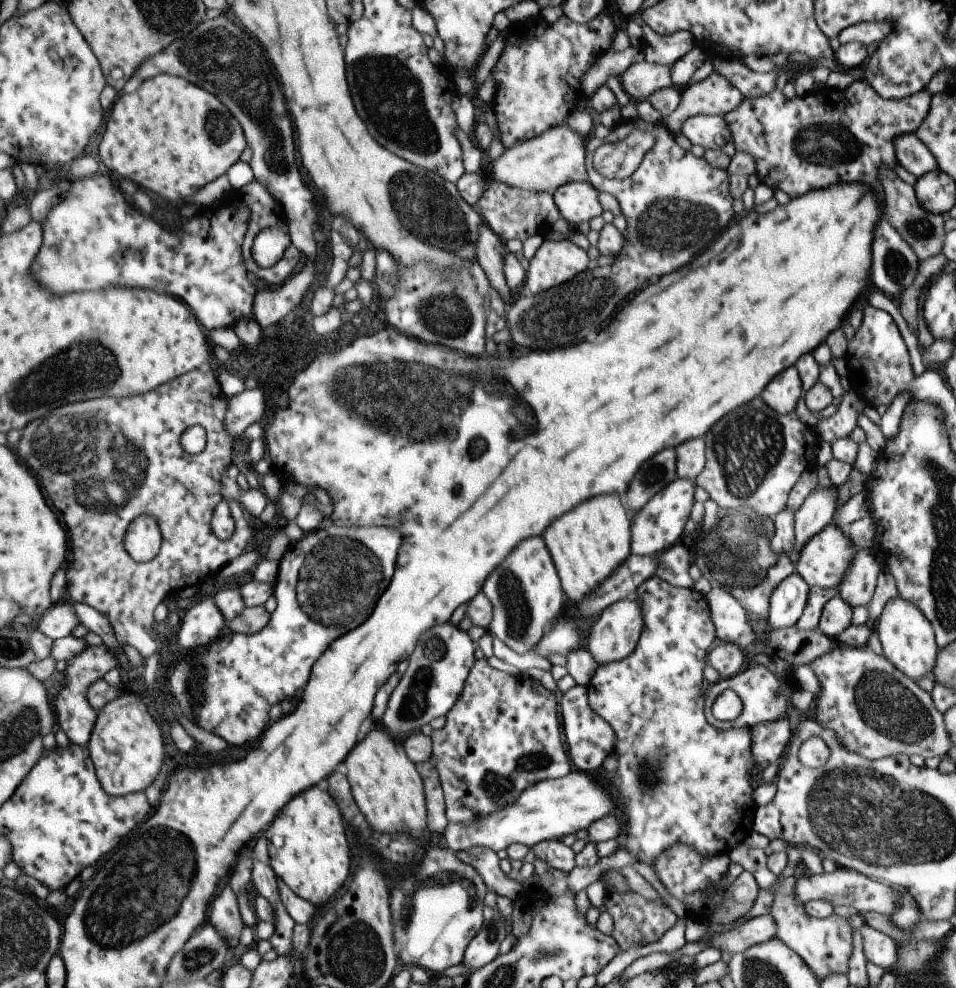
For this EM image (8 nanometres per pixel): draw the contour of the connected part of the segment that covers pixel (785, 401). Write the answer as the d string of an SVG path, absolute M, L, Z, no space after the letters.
M789 366L781 374L777 374L759 396L766 406L778 414L785 415L794 411L797 401L801 398L801 390L801 380L797 370Z

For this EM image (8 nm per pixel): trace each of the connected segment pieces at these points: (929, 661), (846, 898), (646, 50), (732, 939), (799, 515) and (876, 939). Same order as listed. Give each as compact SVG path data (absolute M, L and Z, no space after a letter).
M899 597L887 600L881 615L877 618L875 634L881 643L882 656L901 674L913 681L930 674L938 648L929 622L911 602L905 602Z
M838 867L834 872L811 874L804 873L796 875L795 879L795 898L799 902L808 902L819 900L829 902L832 907L846 906L855 908L859 915L865 912L875 912L883 915L889 915L895 906L897 906L897 892L899 888L886 885L885 881L870 879L869 877L859 874L852 869Z
M639 26L643 32L641 52L644 62L671 67L679 58L683 57L695 45L692 35L687 31L674 34L655 34L649 26Z
M769 914L756 916L747 920L741 926L713 934L709 938L707 948L717 948L717 952L727 952L730 956L739 952L744 952L755 944L767 942L775 936L775 920Z
M833 484L828 488L816 486L794 512L793 554L796 559L801 556L805 542L819 534L831 521L832 514L836 510L833 487L835 487Z
M866 924L860 927L859 933L866 962L880 967L884 972L891 970L897 958L896 943L889 936L873 930Z

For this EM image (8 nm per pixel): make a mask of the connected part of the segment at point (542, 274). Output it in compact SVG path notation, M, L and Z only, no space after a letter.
M544 239L529 260L525 286L530 294L539 294L570 281L591 265L586 252L573 242Z

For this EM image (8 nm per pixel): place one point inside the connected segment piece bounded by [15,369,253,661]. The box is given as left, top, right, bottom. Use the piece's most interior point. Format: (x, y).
(159, 479)

